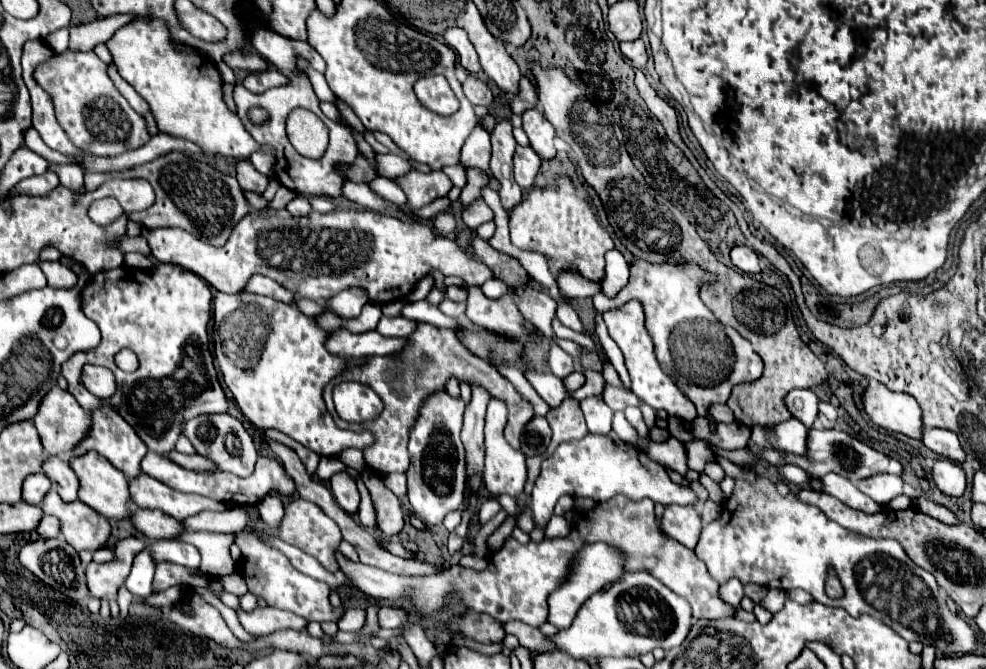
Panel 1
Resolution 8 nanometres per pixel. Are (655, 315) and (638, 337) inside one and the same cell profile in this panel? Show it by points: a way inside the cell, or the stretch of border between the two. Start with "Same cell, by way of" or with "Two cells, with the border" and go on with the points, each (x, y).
Two cells, with the border (633, 300), (636, 299), (639, 300), (639, 303), (642, 303), (646, 317), (646, 328), (651, 339), (654, 341), (657, 358)

